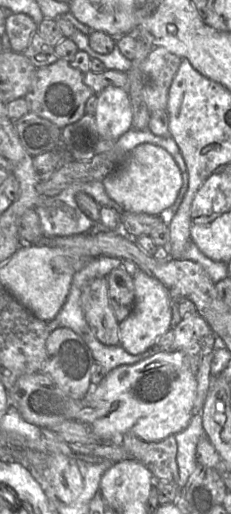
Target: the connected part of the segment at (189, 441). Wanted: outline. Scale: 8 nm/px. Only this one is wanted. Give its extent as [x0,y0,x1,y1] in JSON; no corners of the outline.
[175,414,205,488]

